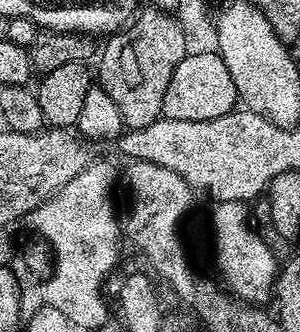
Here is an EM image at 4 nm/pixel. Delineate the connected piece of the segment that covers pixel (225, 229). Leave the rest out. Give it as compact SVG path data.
M218 203L215 208L214 259L222 274L221 282L231 295L251 305L266 305L269 299L271 302L276 287L280 259L278 263L273 249L250 228L250 223L246 220L246 203Z

